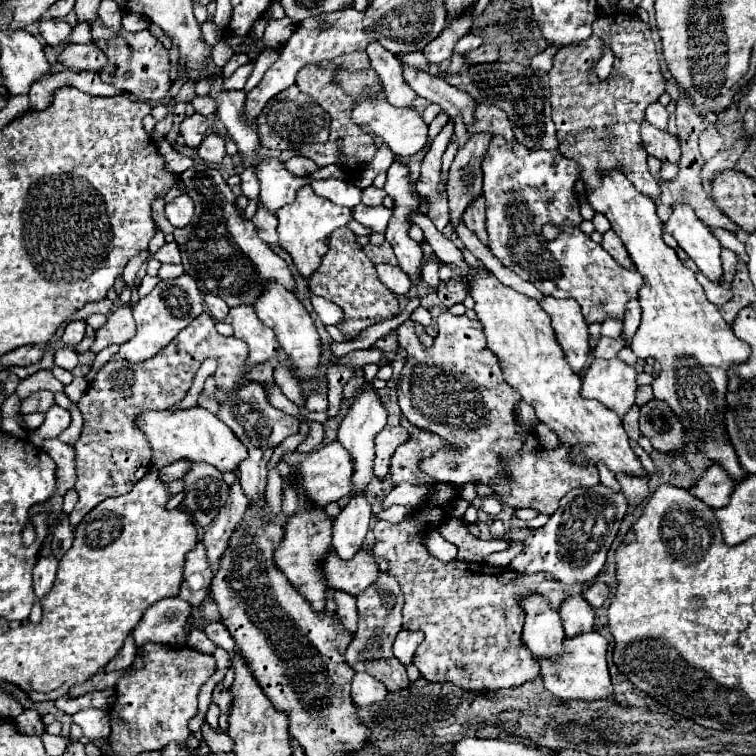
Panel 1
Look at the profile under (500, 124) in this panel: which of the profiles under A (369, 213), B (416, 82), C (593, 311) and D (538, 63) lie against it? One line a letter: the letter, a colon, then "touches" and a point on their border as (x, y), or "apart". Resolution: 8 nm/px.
A: apart
B: touches (474, 117)
C: touches (503, 138)
D: apart

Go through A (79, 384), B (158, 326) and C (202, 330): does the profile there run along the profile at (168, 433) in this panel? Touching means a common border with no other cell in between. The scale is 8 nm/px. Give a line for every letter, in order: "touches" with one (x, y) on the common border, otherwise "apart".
A: apart
B: apart
C: touches (145, 432)

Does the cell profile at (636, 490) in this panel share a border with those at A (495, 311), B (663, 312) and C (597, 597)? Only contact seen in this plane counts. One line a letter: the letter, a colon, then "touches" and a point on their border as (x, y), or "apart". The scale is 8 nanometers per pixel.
A: touches (631, 475)
B: apart
C: apart

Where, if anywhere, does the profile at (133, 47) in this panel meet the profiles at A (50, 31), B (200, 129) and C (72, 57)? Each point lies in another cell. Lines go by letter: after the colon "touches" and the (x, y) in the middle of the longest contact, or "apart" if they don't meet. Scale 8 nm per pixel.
A: apart
B: apart
C: touches (105, 55)

